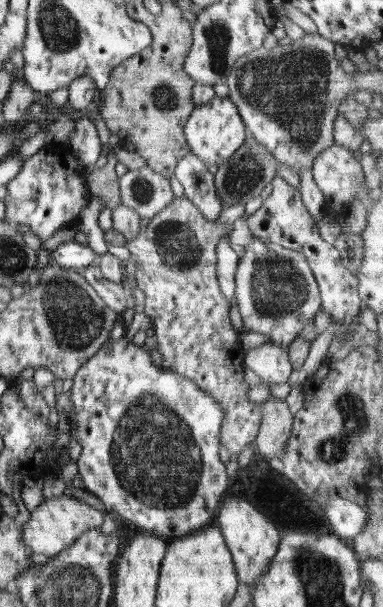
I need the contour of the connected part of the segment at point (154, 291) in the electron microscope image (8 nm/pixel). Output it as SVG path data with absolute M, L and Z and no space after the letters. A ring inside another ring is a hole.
M174 197L164 210L160 210L152 218L148 227L142 228L138 236L126 241L129 256L136 261L135 279L137 286L145 294L145 313L152 321L152 330L156 332L158 354L162 356L159 366L163 370L176 372L189 378L209 396L213 396L223 410L219 441L226 446L231 455L239 457L248 446L255 445L255 438L263 417L260 403L248 399L250 385L244 380L243 364L245 351L239 341L238 331L230 323L230 307L216 277L216 248L222 237L229 236L234 225L214 223L206 220L203 214L185 197Z

